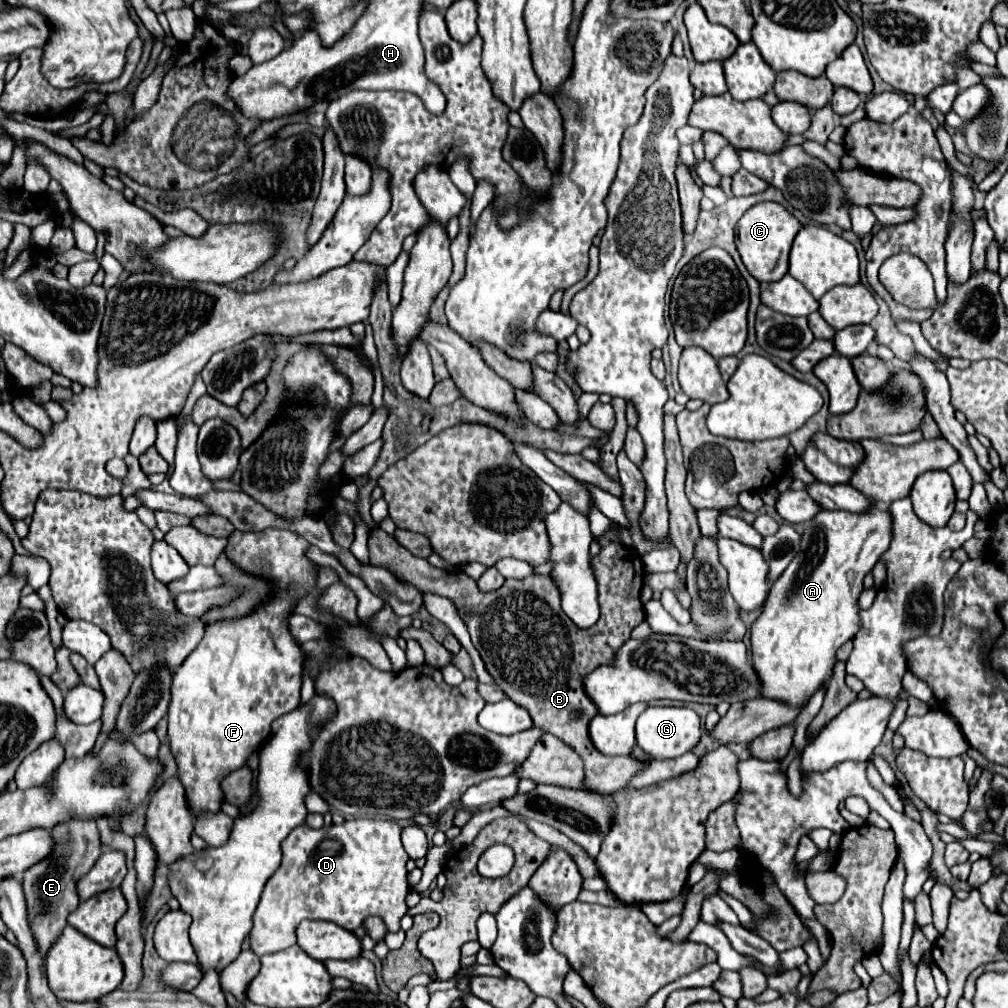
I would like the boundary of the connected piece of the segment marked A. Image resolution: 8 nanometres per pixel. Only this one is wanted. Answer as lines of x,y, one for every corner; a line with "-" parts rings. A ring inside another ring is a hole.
870,497
870,509
864,513
848,511
818,511
806,521
800,539
800,551
786,571
772,583
770,595
764,603
760,617
752,625
752,663
762,681
762,695
780,699
792,705
806,705
808,699
820,689
832,675
836,663
836,649
852,639
860,631
860,607
858,597
862,593
864,575
872,571
876,561
888,549
892,539
892,515
888,509
880,509
876,499

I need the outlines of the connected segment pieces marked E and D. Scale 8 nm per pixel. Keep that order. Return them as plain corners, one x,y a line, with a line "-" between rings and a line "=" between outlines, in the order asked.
72,821
72,823
60,823
60,827
52,829
52,835
60,839
60,851
48,859
48,863
36,863
32,871
24,873
24,895
28,901
28,919
32,923
32,931
36,935
36,941
40,943
40,953
46,955
46,951
56,941
58,933
62,933
66,925
66,917
78,907
76,899
76,879
84,873
88,873
94,863
100,859
102,843
100,833
96,827
96,821
=
350,819
342,825
330,825
322,829
310,829
300,825
290,831
282,843
282,863
268,879
258,909
254,913
252,927
252,951
256,955
268,955
292,947
296,943
296,927
304,919
320,919
336,923
348,931
356,931
366,917
380,917
386,925
386,933
400,931
400,919
406,915
406,895
410,893
406,861
410,859
400,843
400,825
384,819

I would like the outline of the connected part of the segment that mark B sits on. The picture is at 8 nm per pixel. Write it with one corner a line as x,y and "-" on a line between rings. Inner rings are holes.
380,527
376,529
376,535
370,535
368,539
368,551
370,551
370,565
374,567
384,567
390,571
396,579
412,583
420,591
432,591
440,597
448,597
454,607
458,609
458,615
468,627
472,645
478,649
488,673
492,675
494,683
520,707
524,707
532,721
538,727
544,727
548,733
556,735
568,747
572,747
582,759
584,759
584,769
586,769
586,787
594,793
608,795
612,791
618,791
624,787
624,783
630,783
632,777
636,777
640,771
646,769
648,763
636,759
636,757
606,757
602,755
594,745
588,735
588,725
590,721
598,715
598,707
594,701
584,693
584,677
592,673
594,669
602,665
610,665
614,661
616,651
624,645
624,641
630,639
630,633
636,625
644,621
644,607
640,603
640,589
644,585
644,565
636,549
624,547
616,543
616,533
608,533
610,539
608,543
602,545
602,553
592,559
592,567
596,571
596,581
598,581
598,593
600,593
600,619
594,627
588,631
578,629
560,609
560,593
556,591
556,585
552,583
550,575
530,575
526,579
506,579
500,591
490,591
482,593
476,587
476,581
470,579
466,573
446,573
442,569
432,567
426,559
414,557
410,551
406,551
398,541
390,535
386,535

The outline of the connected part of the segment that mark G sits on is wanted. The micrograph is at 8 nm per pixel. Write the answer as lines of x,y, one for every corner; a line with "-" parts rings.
648,707
636,723
638,747
650,759
674,759
692,751
702,735
700,717
688,707

